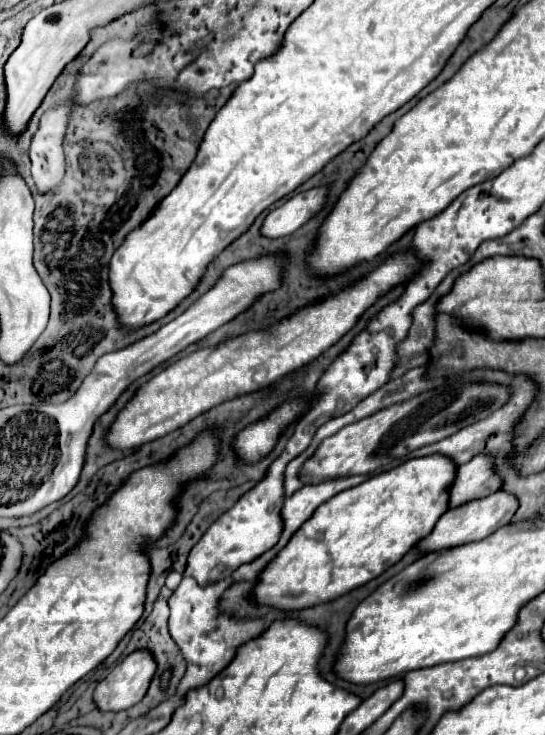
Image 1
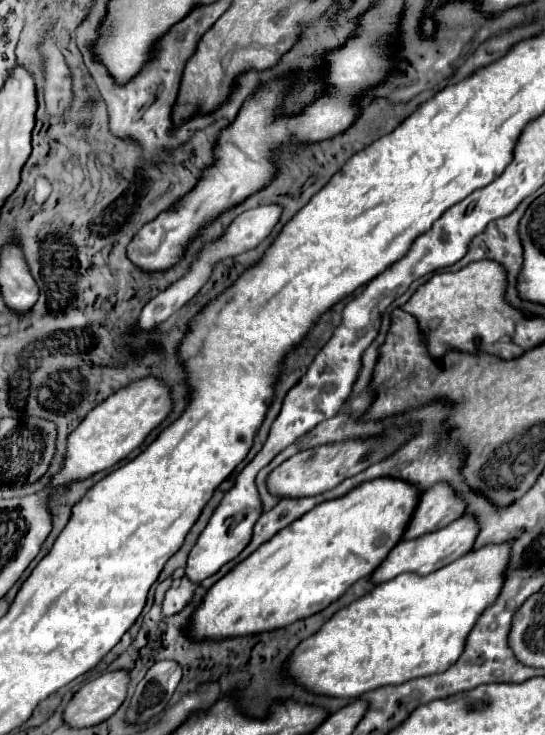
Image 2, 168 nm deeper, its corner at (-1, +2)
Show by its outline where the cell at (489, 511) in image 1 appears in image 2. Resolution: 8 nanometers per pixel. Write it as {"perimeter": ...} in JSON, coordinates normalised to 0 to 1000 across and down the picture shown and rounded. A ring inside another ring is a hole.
{"perimeter":[[[844,703],[837,709],[829,709],[826,714],[818,714],[815,720],[800,722],[800,725],[785,725],[785,728],[774,728],[767,733],[756,733],[756,736],[738,736],[730,739],[716,752],[712,758],[686,774],[679,790],[686,796],[697,796],[697,793],[708,793],[716,788],[723,788],[727,782],[734,780],[763,780],[763,782],[785,782],[807,771],[818,771],[826,763],[855,755],[866,741],[870,741],[870,728],[877,728],[877,714],[866,703]]]}

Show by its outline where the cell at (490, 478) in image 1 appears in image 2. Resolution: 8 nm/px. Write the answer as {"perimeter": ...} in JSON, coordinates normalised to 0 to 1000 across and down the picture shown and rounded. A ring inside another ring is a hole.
{"perimeter":[[[804,657],[789,663],[767,682],[734,736],[767,733],[782,725],[804,722],[848,703],[851,684],[829,671],[829,663],[818,657]]]}

